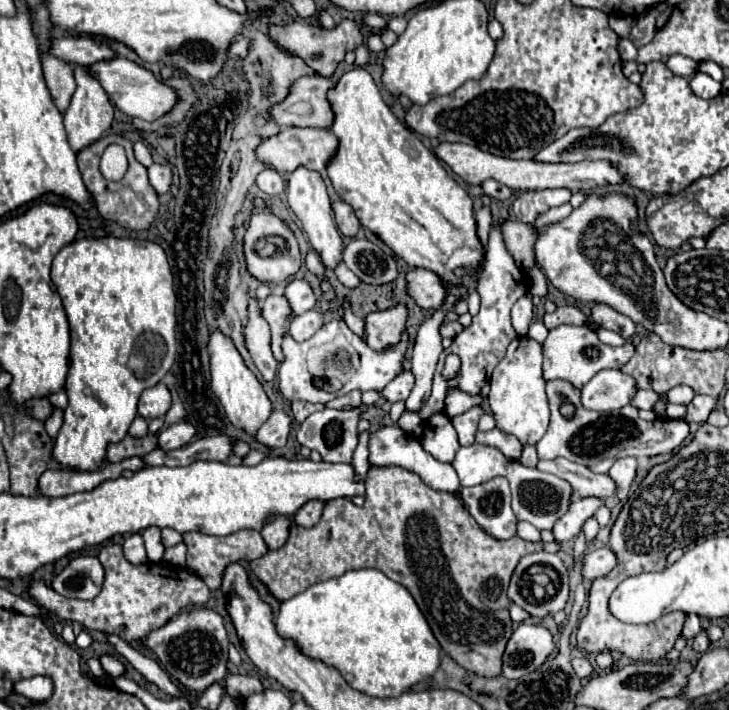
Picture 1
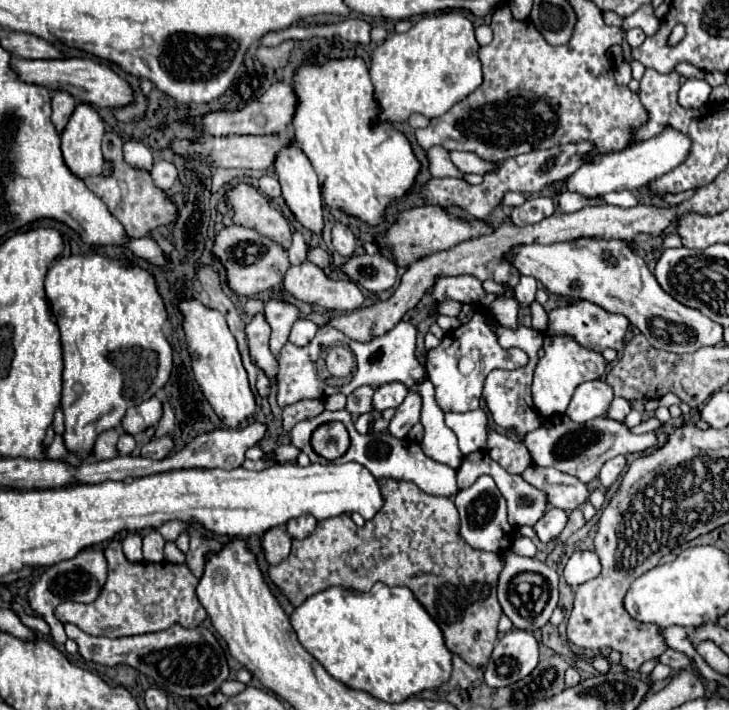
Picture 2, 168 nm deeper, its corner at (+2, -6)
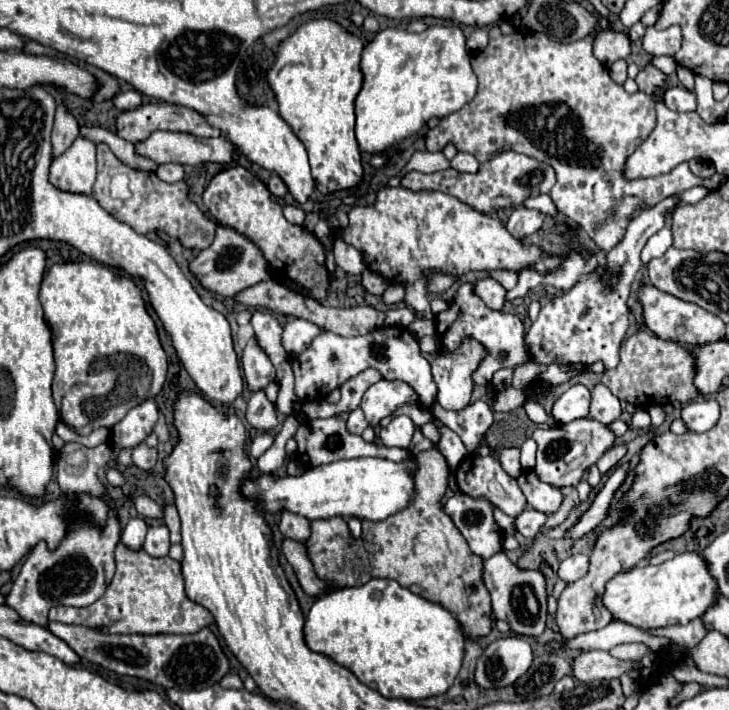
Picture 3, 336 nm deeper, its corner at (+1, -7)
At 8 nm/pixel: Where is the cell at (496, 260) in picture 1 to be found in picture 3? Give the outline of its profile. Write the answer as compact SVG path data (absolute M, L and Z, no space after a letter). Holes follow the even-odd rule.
M464 340L452 354L446 352L446 348L440 350L432 362L432 374L438 384L436 402L444 410L462 410L470 404L472 372L480 364L482 356L486 356L486 352L476 340Z

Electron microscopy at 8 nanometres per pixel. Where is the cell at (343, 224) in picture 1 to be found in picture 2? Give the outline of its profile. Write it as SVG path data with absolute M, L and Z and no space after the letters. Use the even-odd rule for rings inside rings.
M335 221L335 225L333 225L333 247L343 257L353 255L355 253L355 247L357 247L353 231L347 225L343 225L341 221Z

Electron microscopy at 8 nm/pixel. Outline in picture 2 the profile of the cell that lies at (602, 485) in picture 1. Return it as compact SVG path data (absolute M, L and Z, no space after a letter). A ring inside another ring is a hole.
M529 465L521 475L527 483L549 495L549 505L559 507L563 511L579 509L589 501L589 487L575 475L563 473L555 467Z

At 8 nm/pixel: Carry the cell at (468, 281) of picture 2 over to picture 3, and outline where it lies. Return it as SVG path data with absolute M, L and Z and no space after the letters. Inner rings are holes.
M484 278L476 282L476 292L482 296L484 304L492 310L500 310L506 302L506 288L500 286L494 278Z

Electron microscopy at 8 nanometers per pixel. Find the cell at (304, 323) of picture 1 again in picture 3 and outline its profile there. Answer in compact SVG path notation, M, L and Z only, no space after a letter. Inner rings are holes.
M290 318L282 332L282 346L288 354L304 352L310 342L320 334L320 328L302 318Z

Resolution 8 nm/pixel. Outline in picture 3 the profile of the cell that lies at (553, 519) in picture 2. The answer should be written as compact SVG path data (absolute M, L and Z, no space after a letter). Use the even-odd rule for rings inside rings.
M526 508L514 518L516 530L526 538L534 538L540 532L540 526L544 526L544 522L546 522L546 514L534 512L532 508Z

